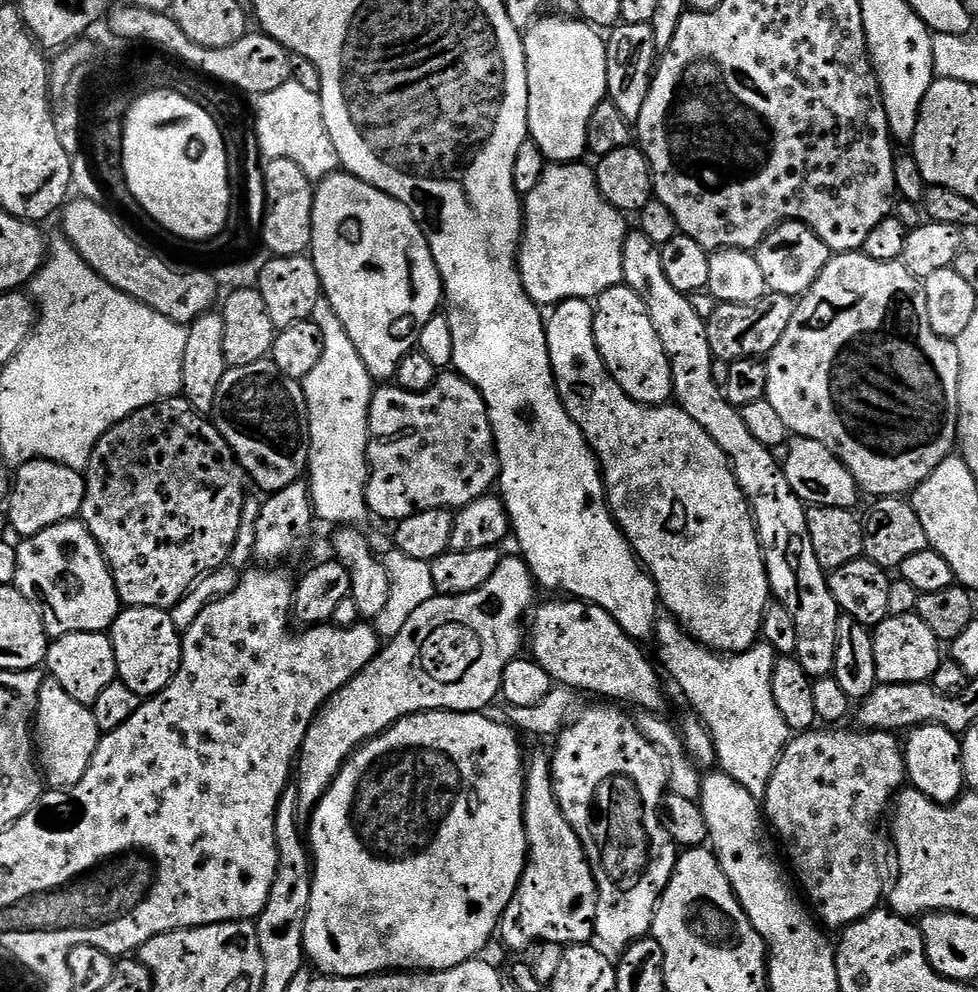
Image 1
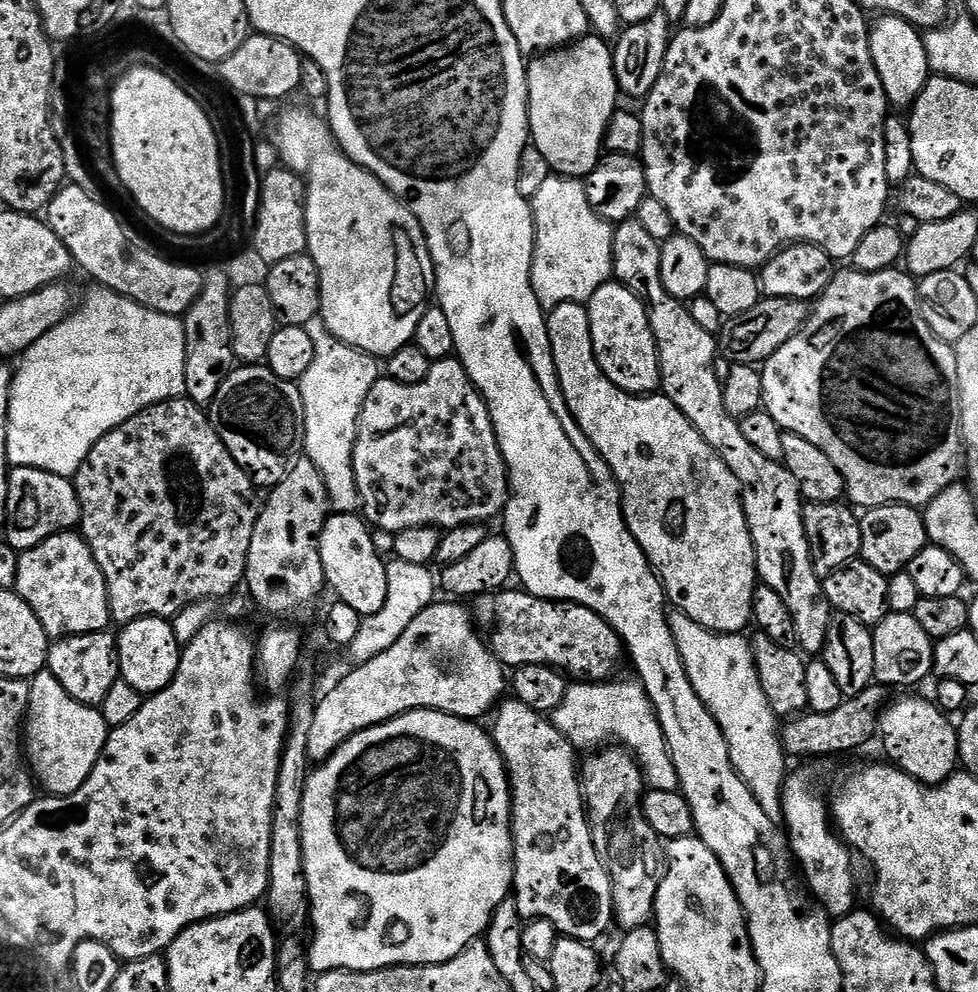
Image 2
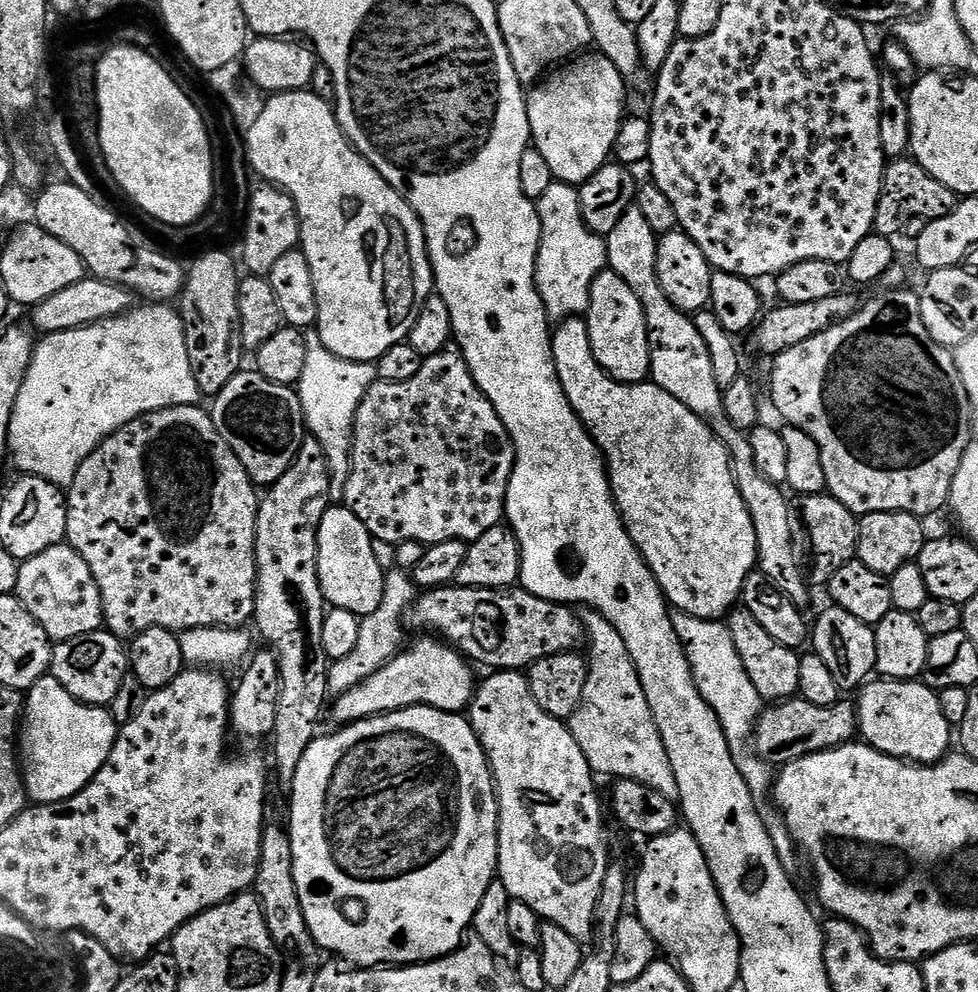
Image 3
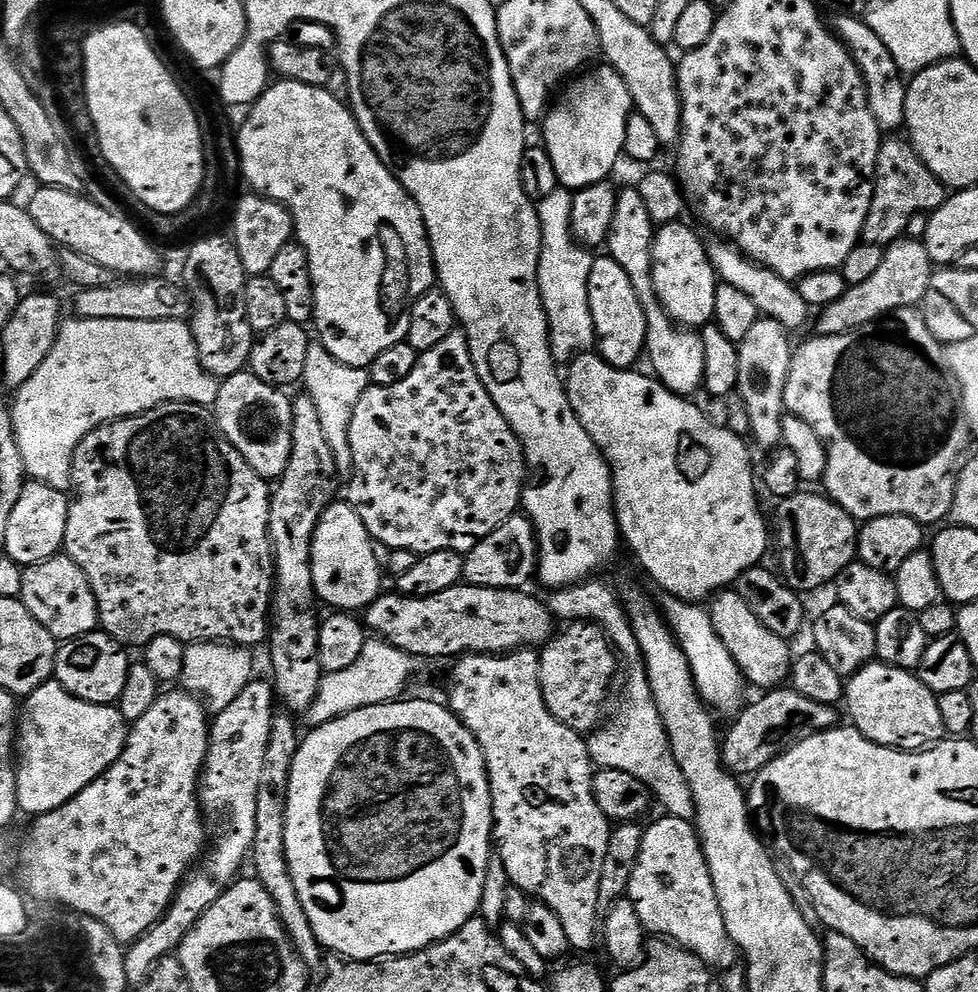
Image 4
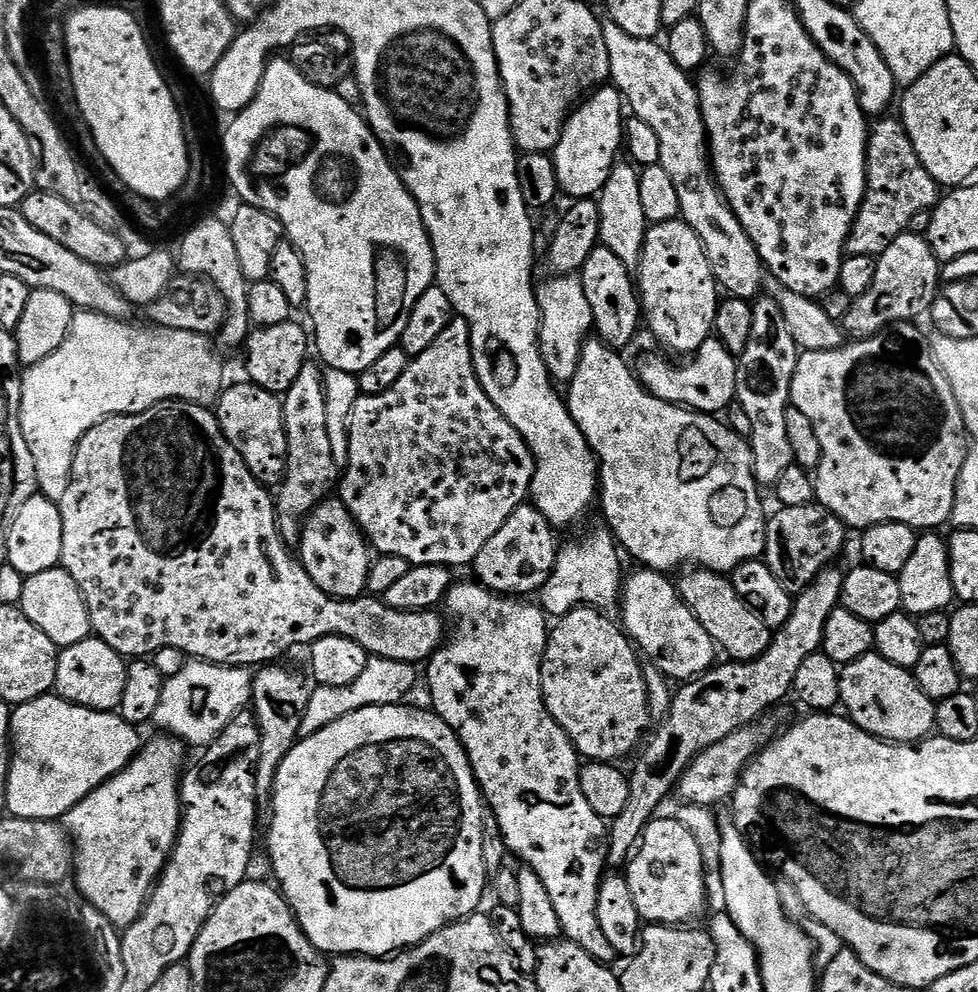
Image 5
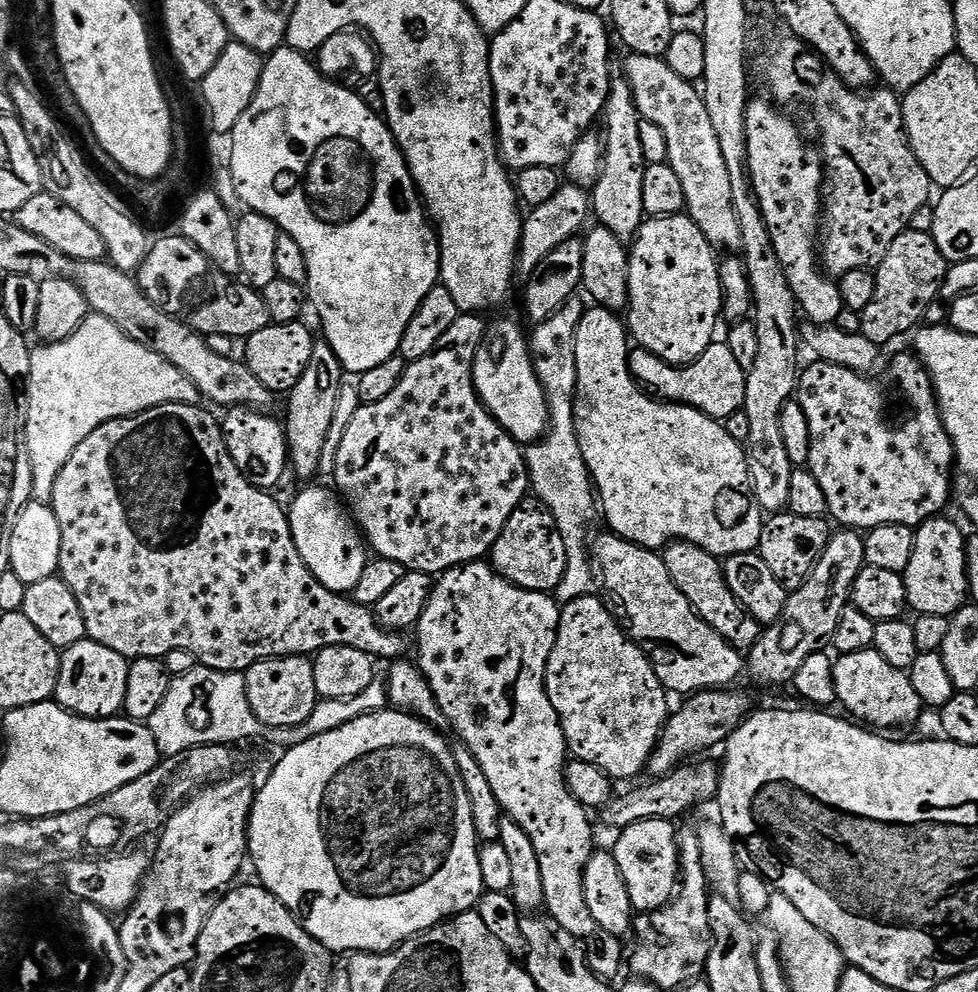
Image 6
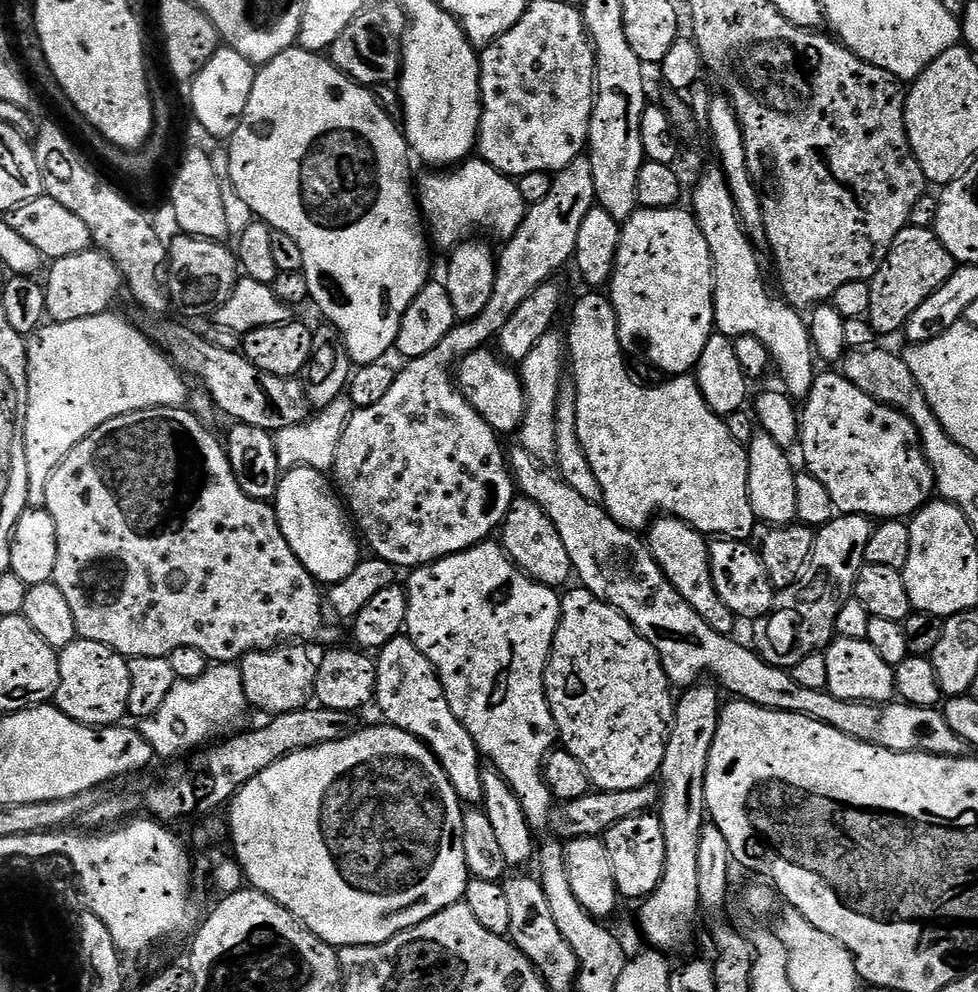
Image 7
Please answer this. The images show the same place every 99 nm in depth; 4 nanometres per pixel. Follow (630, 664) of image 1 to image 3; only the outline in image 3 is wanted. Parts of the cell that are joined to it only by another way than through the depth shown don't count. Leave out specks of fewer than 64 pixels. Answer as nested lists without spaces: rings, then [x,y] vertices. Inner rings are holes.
[[[441,586],[425,591],[416,599],[416,603],[410,609],[410,624],[416,628],[424,628],[429,633],[435,634],[439,639],[449,643],[453,648],[459,650],[469,661],[475,662],[477,665],[485,664],[488,670],[527,670],[532,667],[534,662],[538,662],[547,656],[554,654],[562,654],[563,652],[575,652],[585,643],[584,622],[579,615],[575,616],[571,607],[555,604],[546,598],[538,598],[534,594],[530,594],[525,588],[513,586],[510,588],[462,588],[459,586]]]

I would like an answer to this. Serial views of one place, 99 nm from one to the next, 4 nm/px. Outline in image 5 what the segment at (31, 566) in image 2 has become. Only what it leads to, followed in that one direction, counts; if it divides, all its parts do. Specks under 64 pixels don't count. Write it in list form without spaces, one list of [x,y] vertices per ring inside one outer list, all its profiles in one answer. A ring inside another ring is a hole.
[[[57,566],[42,570],[42,574],[27,577],[18,607],[26,614],[26,618],[30,618],[30,622],[34,622],[34,626],[38,626],[38,630],[42,630],[42,634],[46,634],[46,638],[50,638],[50,642],[56,644],[57,649],[69,648],[93,635],[82,590],[78,590],[78,582],[70,578],[65,568]]]

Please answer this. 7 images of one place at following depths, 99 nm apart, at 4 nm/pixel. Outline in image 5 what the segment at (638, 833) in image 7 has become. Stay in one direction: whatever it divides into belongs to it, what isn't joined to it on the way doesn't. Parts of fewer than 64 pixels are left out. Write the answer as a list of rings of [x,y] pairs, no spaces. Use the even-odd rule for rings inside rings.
[[[653,818],[646,826],[646,830],[640,836],[640,843],[635,849],[634,855],[626,865],[626,875],[630,894],[634,894],[634,906],[638,906],[638,914],[641,921],[648,924],[670,924],[673,926],[684,926],[695,916],[700,916],[704,912],[704,903],[708,900],[708,888],[704,885],[704,859],[702,850],[698,850],[698,842],[694,842],[694,837],[690,835],[690,830],[682,826],[674,818],[660,820]]]

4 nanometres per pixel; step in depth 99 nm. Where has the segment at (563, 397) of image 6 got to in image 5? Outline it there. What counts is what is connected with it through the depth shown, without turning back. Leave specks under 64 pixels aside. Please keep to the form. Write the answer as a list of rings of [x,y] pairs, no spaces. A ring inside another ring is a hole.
[[[579,275],[552,276],[536,289],[536,301],[540,307],[540,353],[546,370],[557,385],[571,384],[578,374],[578,362],[590,333],[593,331],[592,311],[586,299],[586,290]],[[604,526],[594,529],[581,540],[572,540],[569,544],[561,543],[554,570],[538,593],[540,607],[552,618],[565,616],[570,614],[570,610],[585,606],[601,610],[615,609],[619,605],[622,581],[626,576],[626,572],[620,569],[620,556],[622,557],[622,552],[615,536]]]

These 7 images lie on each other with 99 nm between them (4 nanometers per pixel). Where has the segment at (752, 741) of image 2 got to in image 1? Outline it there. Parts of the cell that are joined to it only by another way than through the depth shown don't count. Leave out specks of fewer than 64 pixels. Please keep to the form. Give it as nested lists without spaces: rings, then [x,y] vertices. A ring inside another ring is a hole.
[[[667,614],[657,619],[655,640],[656,648],[660,651],[659,663],[662,668],[664,663],[663,671],[665,673],[668,671],[676,679],[677,686],[684,691],[685,698],[692,703],[693,710],[697,712],[693,713],[712,734],[719,771],[734,778],[734,782],[741,784],[757,802],[763,801],[770,778],[774,774],[776,760],[783,754],[790,739],[786,718],[782,718],[782,713],[778,711],[772,693],[772,675],[778,659],[775,650],[766,643],[757,642],[747,652],[735,654],[713,652],[705,644],[700,644],[678,621]]]

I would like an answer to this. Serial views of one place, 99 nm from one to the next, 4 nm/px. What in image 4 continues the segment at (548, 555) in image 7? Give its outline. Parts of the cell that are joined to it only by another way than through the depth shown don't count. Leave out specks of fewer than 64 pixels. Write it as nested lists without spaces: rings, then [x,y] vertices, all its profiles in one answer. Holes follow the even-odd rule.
[[[517,514],[502,522],[494,534],[486,534],[474,550],[464,556],[463,583],[483,588],[514,588],[528,586],[538,572],[538,541],[536,528],[527,515]]]

